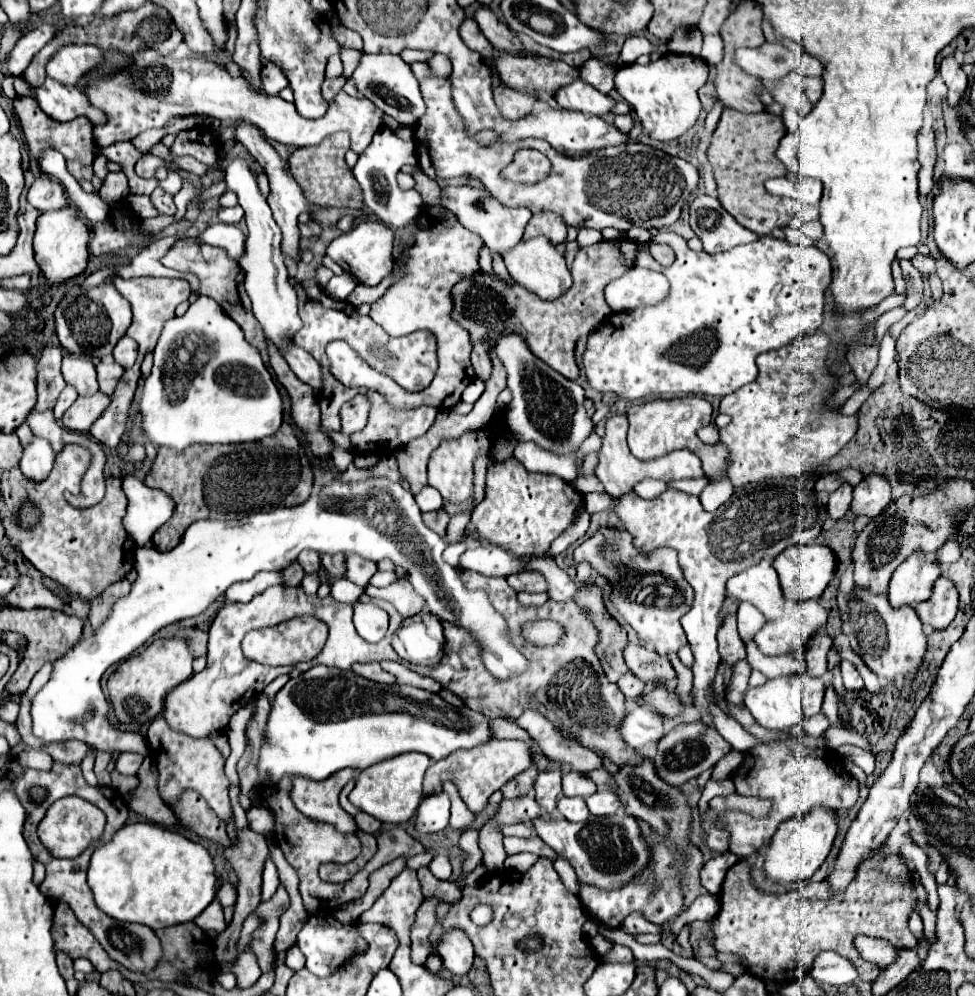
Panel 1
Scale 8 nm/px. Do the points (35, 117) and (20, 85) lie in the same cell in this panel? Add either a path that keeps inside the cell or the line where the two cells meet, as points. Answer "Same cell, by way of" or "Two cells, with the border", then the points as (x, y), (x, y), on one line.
Two cells, with the border (17, 97), (33, 97), (42, 108), (42, 111), (56, 121), (66, 122), (84, 116), (90, 119), (93, 126)

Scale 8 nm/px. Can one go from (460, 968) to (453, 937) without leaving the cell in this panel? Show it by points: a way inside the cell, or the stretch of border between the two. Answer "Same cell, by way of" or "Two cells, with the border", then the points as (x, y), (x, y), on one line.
Same cell, by way of (453, 953)

